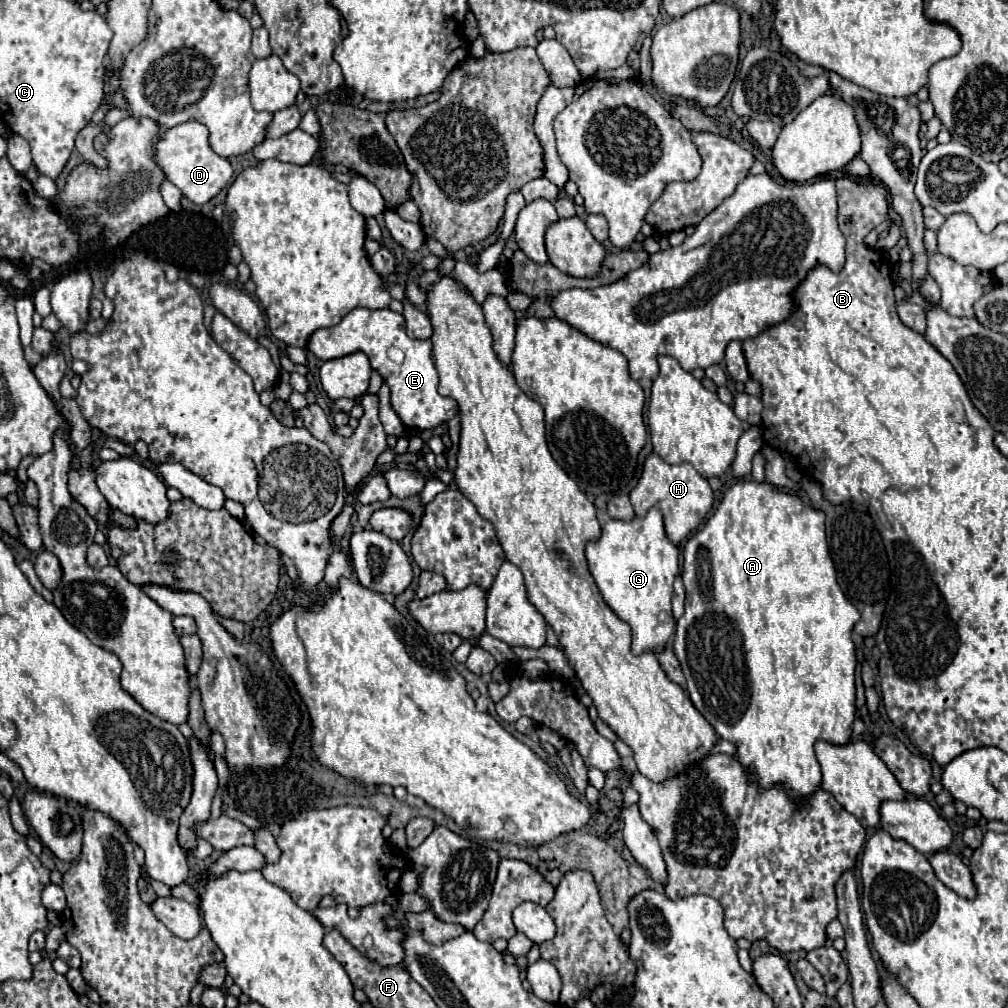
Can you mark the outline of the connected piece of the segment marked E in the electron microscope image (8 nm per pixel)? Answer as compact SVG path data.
M356 307L338 325L312 333L308 339L308 349L322 361L344 357L354 351L364 351L372 363L372 369L380 371L382 379L390 385L390 407L412 431L434 429L458 413L456 401L438 393L438 373L432 359L432 341L410 339L404 329L402 313L390 309Z

